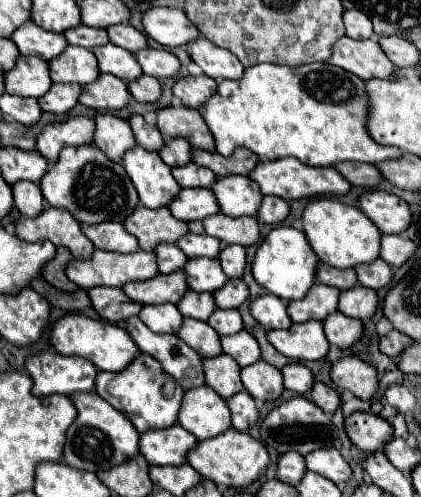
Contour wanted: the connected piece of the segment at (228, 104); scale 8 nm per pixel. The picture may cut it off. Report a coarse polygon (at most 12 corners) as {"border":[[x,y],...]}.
{"border":[[255,64],[203,106],[217,152],[307,166],[403,156],[365,82]]}

